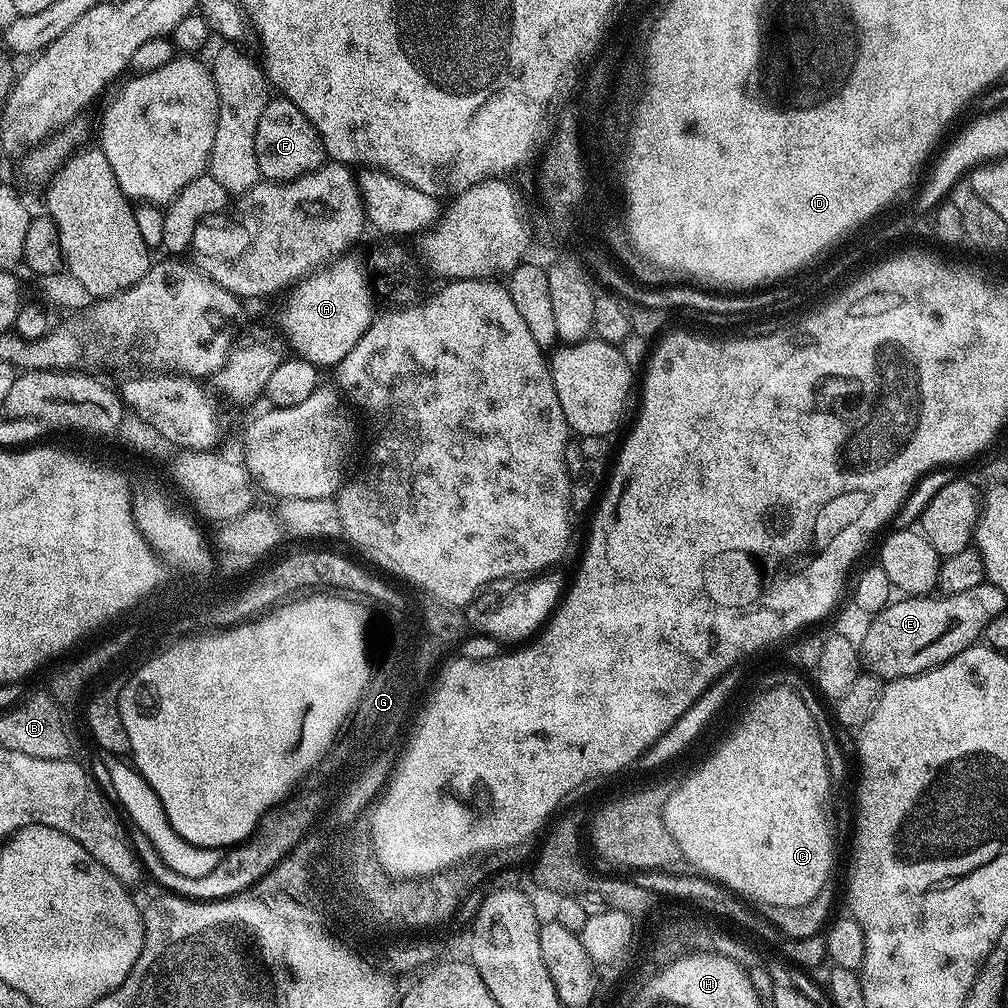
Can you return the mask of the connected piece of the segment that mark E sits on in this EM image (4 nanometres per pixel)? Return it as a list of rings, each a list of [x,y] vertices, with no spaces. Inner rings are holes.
[[[987,582],[974,586],[962,594],[929,594],[915,598],[896,598],[881,612],[875,613],[864,632],[864,641],[858,647],[862,664],[871,675],[880,677],[881,681],[901,680],[903,676],[917,676],[945,664],[962,650],[971,648],[983,637],[986,626],[998,614],[1006,611],[1006,598],[998,586]]]

